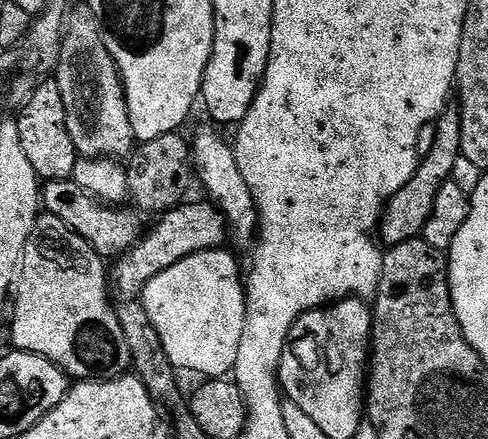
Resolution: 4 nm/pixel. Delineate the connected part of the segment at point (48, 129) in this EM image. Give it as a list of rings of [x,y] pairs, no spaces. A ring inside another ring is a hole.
[[[54,78],[37,86],[29,102],[18,113],[17,123],[25,158],[29,158],[29,166],[33,166],[40,181],[69,180],[74,177],[77,153],[65,122],[65,102],[61,102],[61,90]]]

